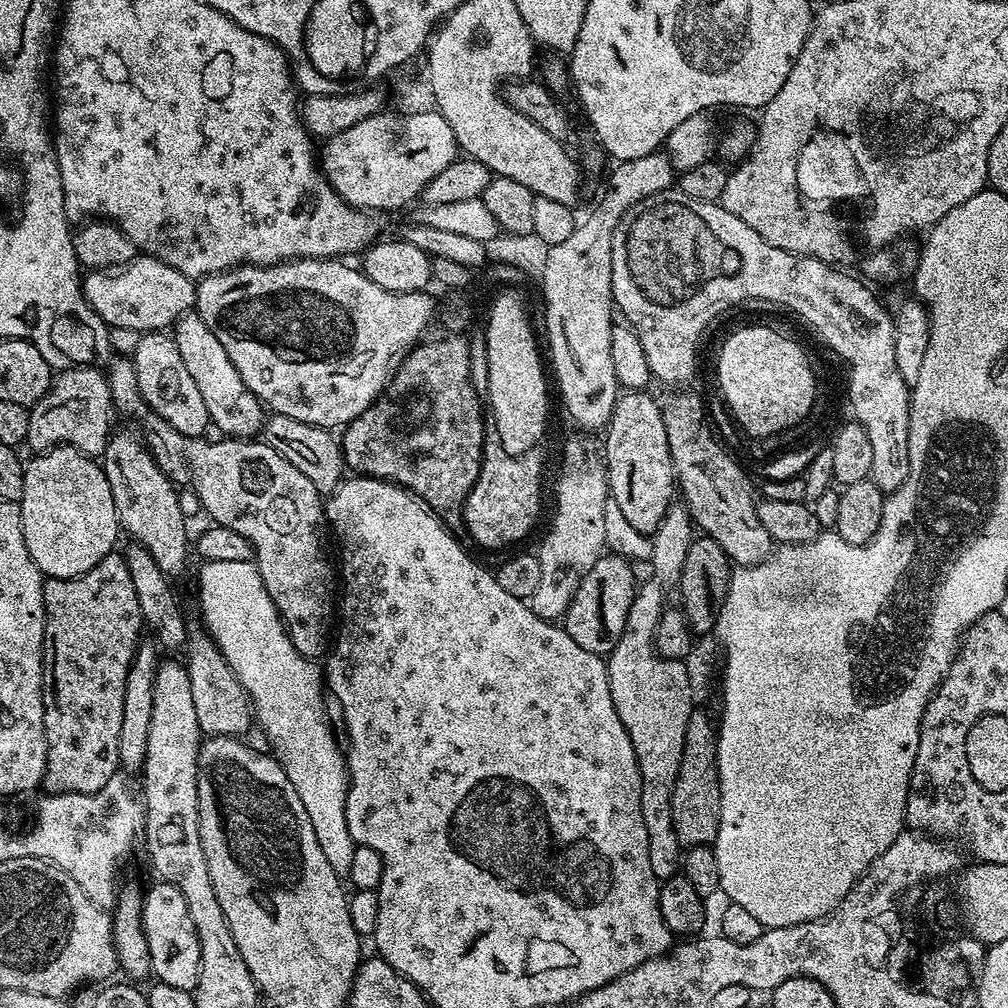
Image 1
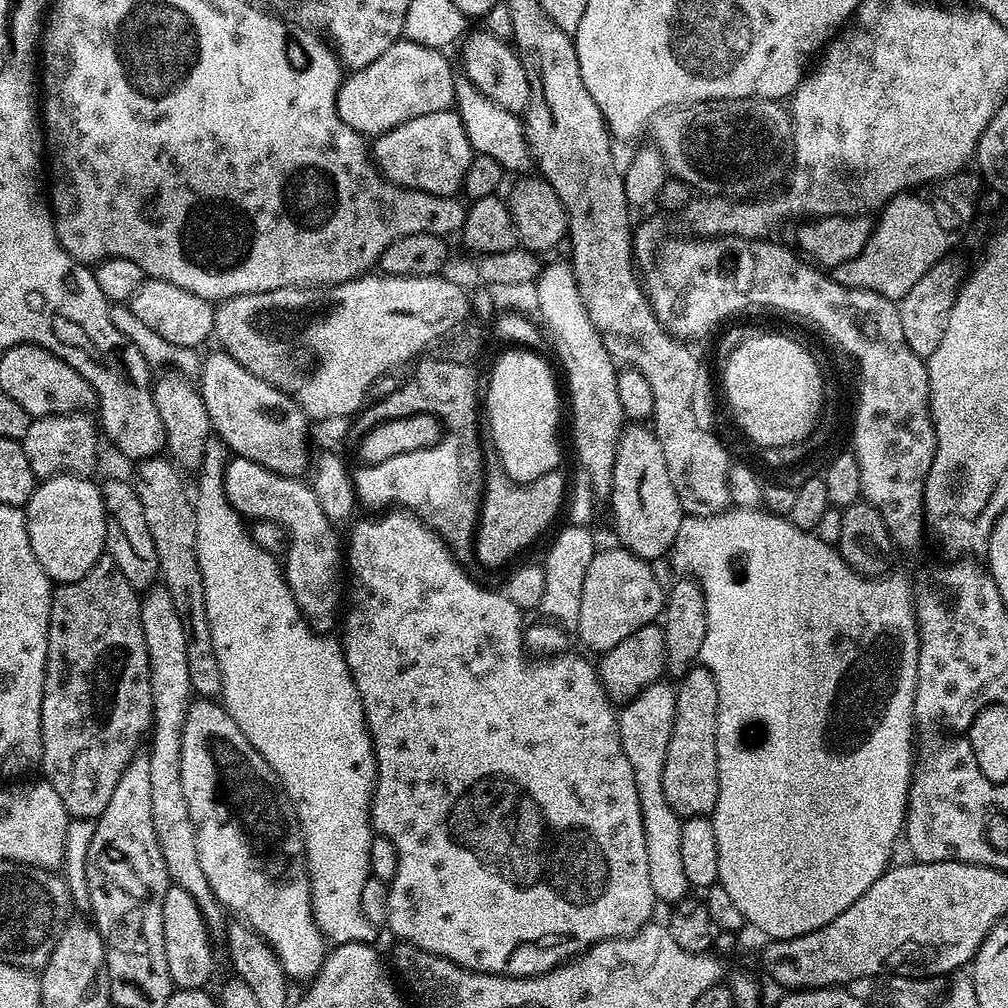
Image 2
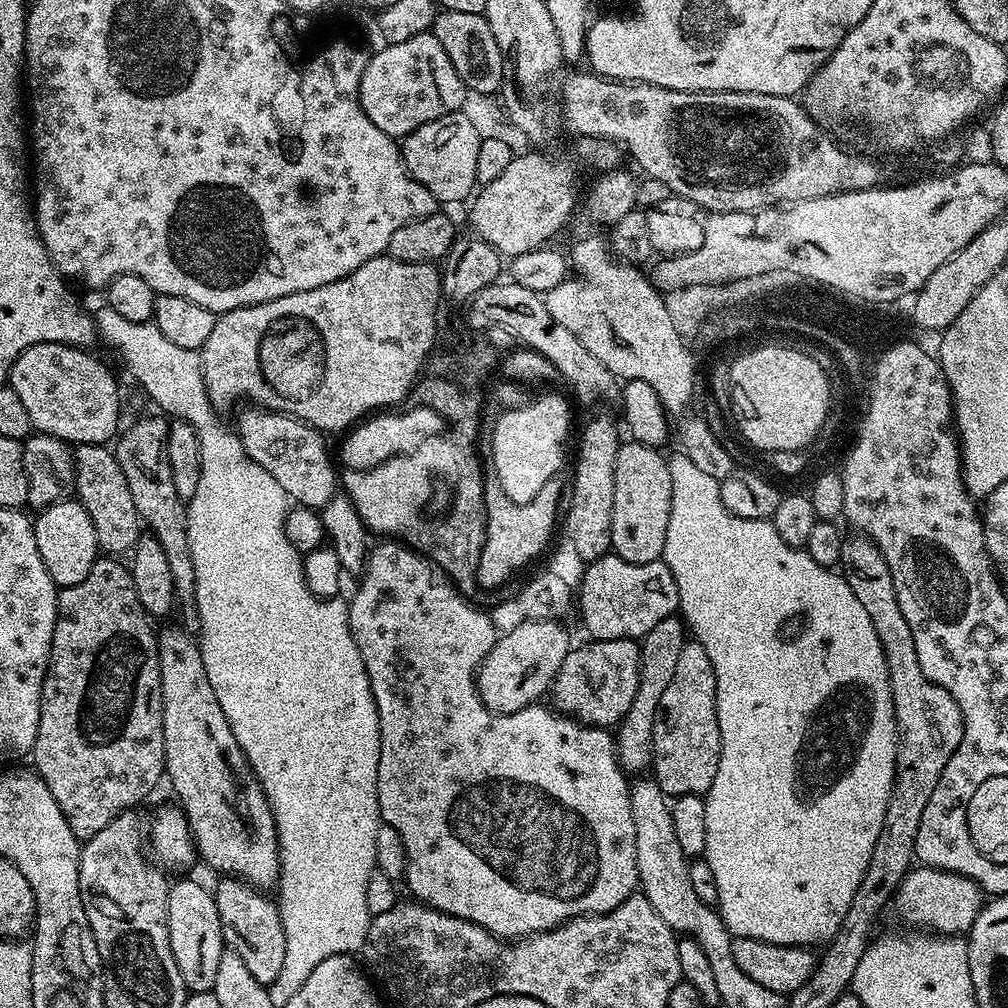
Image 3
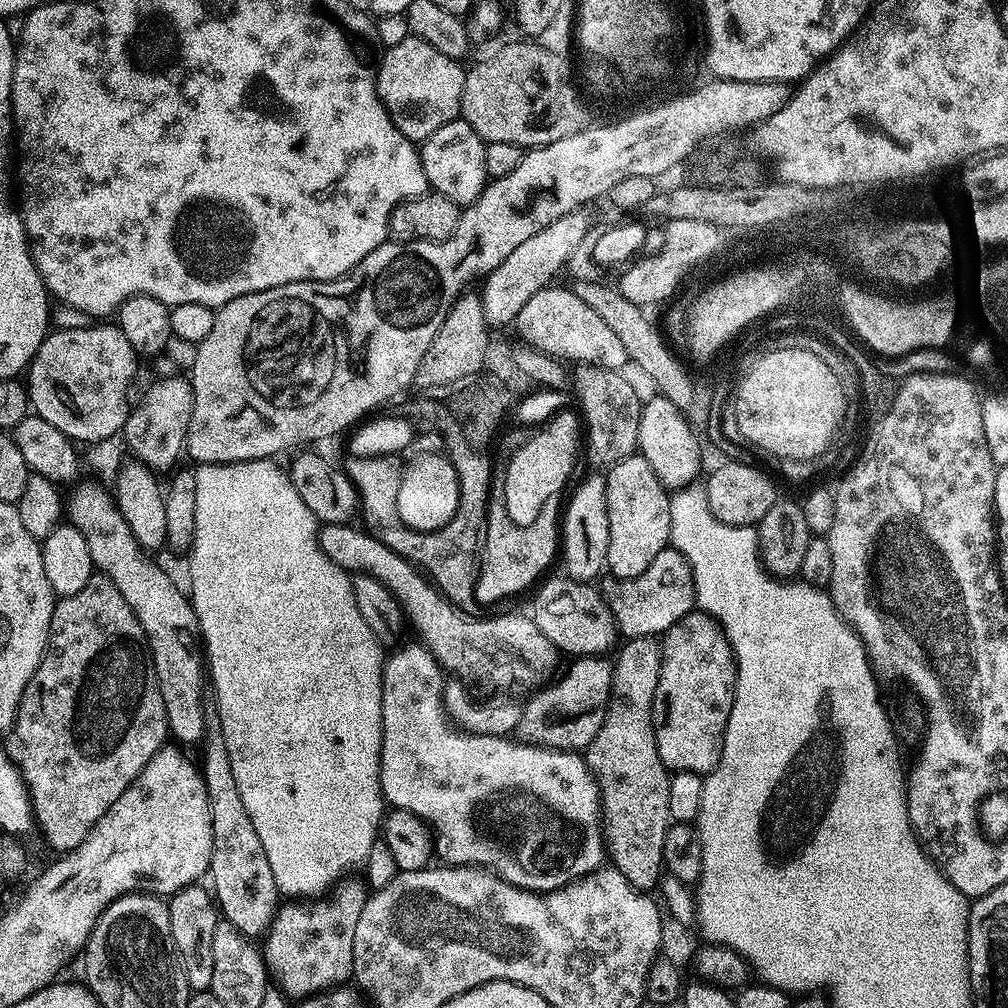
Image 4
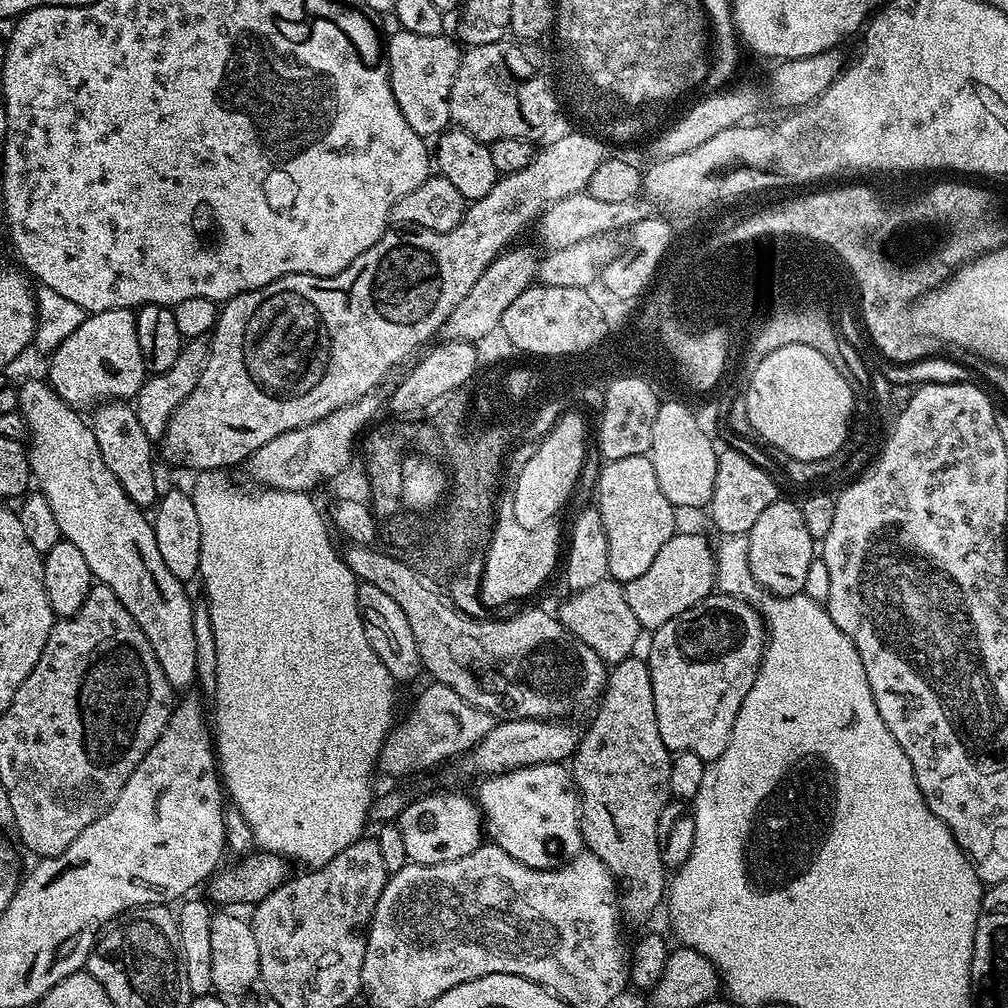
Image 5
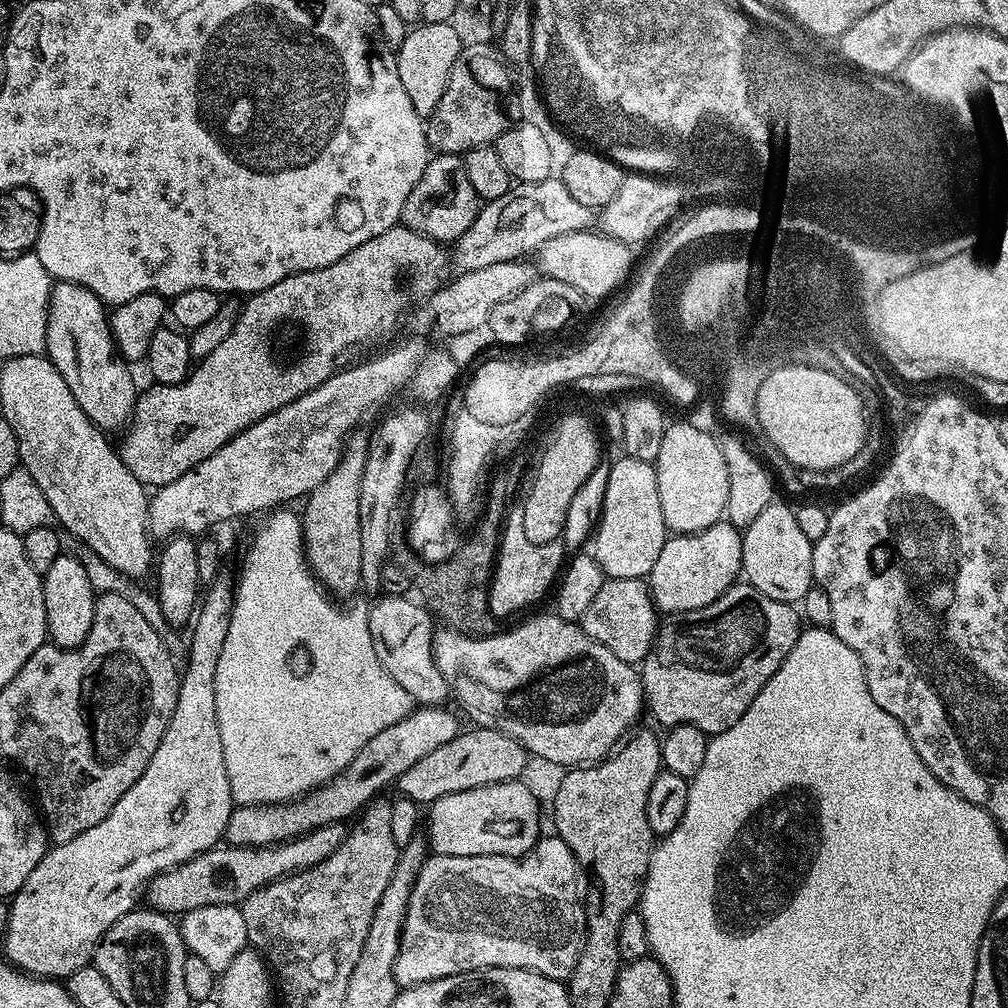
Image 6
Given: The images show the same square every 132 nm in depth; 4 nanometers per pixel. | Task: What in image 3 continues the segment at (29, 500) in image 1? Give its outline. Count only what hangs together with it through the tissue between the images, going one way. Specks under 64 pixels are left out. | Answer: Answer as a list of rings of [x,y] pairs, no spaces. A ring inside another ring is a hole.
[[[61,498],[37,516],[40,517],[35,517],[32,529],[38,542],[38,554],[42,554],[42,566],[46,566],[57,589],[69,588],[82,582],[82,578],[90,574],[94,562],[98,559],[96,531],[94,522],[90,522],[90,514],[86,514],[79,500]]]

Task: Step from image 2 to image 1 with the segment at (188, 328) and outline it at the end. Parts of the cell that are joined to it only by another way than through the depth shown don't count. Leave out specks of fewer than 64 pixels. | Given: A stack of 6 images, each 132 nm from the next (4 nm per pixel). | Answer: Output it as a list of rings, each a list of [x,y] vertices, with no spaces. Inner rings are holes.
[[[147,254],[137,255],[119,270],[89,271],[83,277],[82,287],[86,302],[109,328],[125,328],[141,334],[171,329],[178,318],[193,311],[196,302],[193,277]]]

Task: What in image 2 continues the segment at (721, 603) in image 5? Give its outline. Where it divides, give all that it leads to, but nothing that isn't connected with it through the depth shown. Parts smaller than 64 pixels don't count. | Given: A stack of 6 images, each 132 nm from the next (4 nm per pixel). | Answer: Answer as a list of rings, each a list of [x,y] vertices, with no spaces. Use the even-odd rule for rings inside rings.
[[[693,666],[679,677],[676,689],[676,709],[674,710],[674,730],[670,734],[670,746],[666,746],[666,762],[662,766],[662,794],[666,794],[666,802],[670,802],[670,810],[674,810],[677,816],[687,818],[689,816],[711,817],[713,810],[718,802],[718,690],[712,677],[712,671],[703,666]]]

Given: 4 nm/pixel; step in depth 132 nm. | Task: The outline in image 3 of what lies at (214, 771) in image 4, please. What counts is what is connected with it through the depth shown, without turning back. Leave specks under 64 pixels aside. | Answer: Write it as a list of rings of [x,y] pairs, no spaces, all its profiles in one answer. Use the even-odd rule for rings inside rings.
[[[220,878],[214,887],[214,895],[218,918],[224,927],[225,945],[246,962],[250,974],[254,974],[260,984],[274,983],[282,968],[282,958],[286,958],[286,934],[277,901],[239,878]]]

